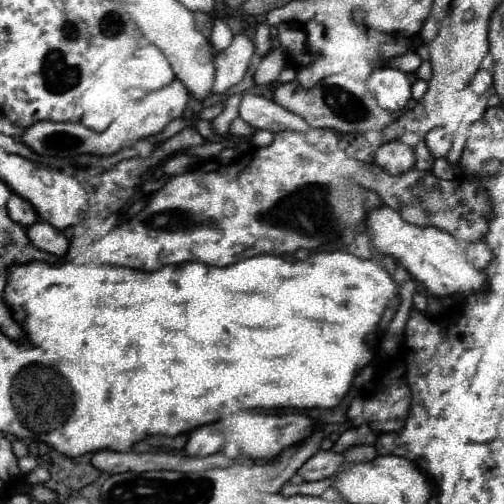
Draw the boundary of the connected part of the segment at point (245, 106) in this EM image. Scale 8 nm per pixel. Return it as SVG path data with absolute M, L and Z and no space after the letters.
M245 93L239 105L239 117L249 123L253 129L269 129L269 131L307 131L309 125L295 113L281 109L275 101L269 101L261 95Z

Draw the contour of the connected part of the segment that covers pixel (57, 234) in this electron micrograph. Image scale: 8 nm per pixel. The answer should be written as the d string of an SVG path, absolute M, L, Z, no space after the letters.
M37 221L37 225L31 225L29 239L33 241L33 245L37 245L37 249L57 257L65 257L69 249L69 239L59 229L53 229L53 225L49 225L47 221Z

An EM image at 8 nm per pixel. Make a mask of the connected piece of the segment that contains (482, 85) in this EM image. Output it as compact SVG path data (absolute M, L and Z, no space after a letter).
M479 71L475 77L473 77L473 81L471 81L471 87L473 87L473 91L477 93L477 95L481 95L481 93L485 93L487 91L487 87L491 85L491 75L489 73L483 73L483 71Z

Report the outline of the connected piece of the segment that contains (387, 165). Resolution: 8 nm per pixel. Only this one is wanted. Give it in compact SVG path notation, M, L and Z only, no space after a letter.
M395 139L395 141L383 143L377 149L375 163L379 167L383 167L387 173L397 175L397 173L409 171L415 165L415 153L413 153L413 149L409 145Z

